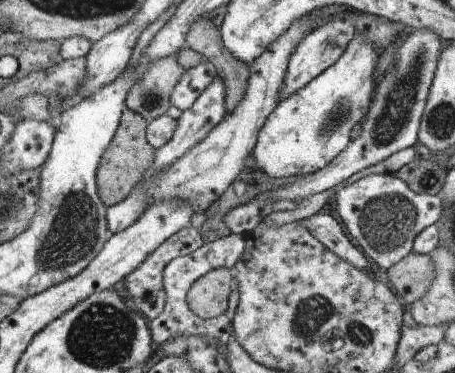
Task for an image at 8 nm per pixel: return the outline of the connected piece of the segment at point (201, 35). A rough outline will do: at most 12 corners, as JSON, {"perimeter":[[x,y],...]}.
{"perimeter":[[201,16],[186,47],[205,56],[225,84],[227,111],[247,90],[250,66],[227,50],[220,29]]}

